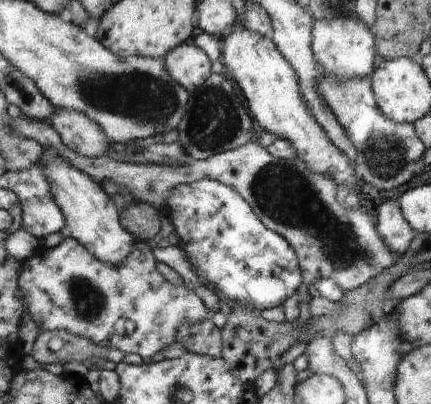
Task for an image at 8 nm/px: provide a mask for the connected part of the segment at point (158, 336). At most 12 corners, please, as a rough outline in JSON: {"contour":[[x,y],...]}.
{"contour":[[69,236],[22,262],[23,303],[142,360],[211,314],[157,271],[146,242],[127,262]]}

